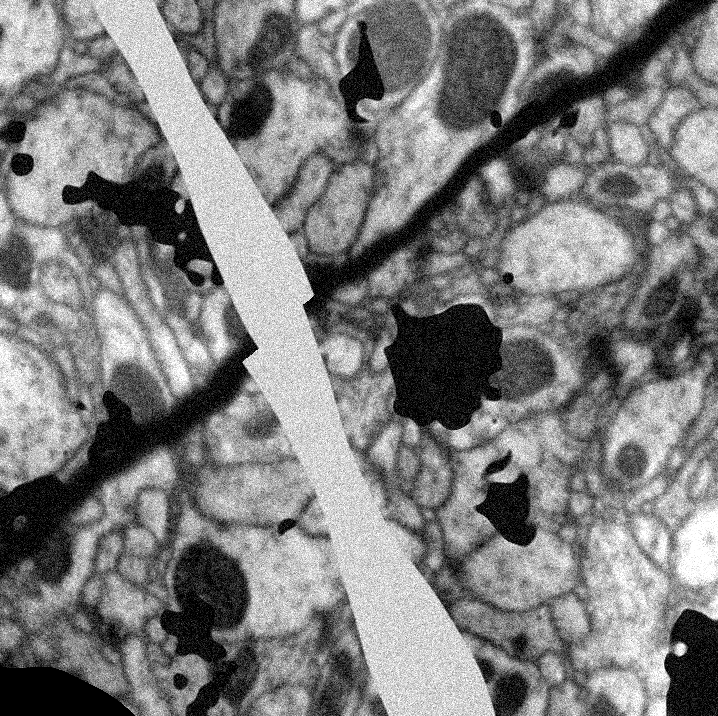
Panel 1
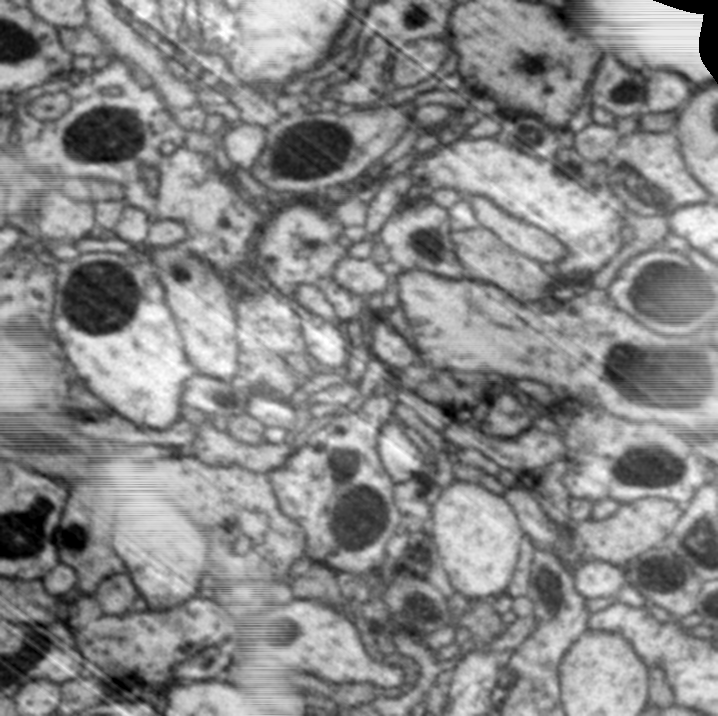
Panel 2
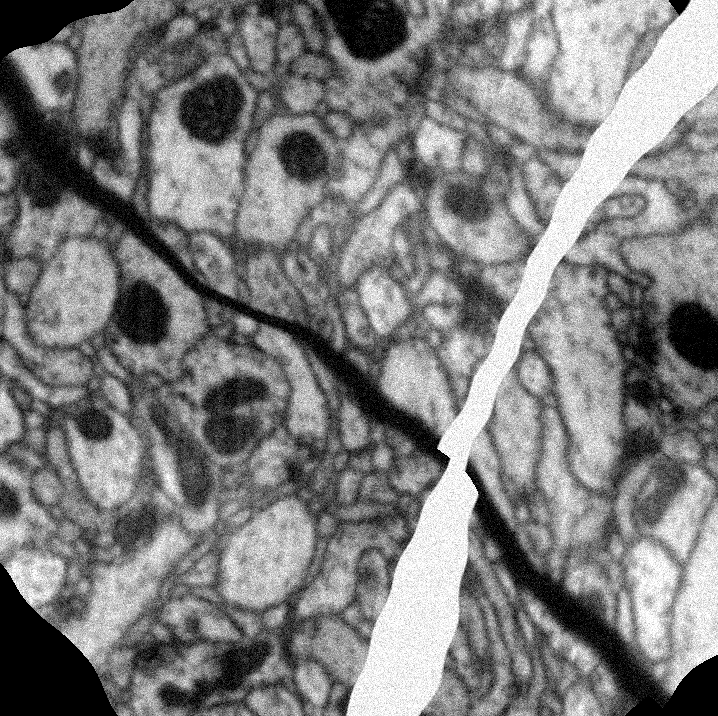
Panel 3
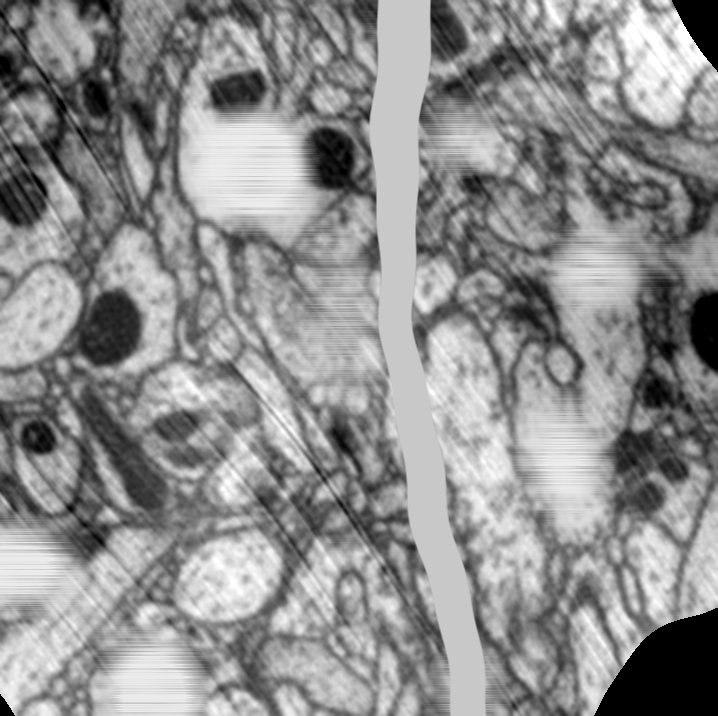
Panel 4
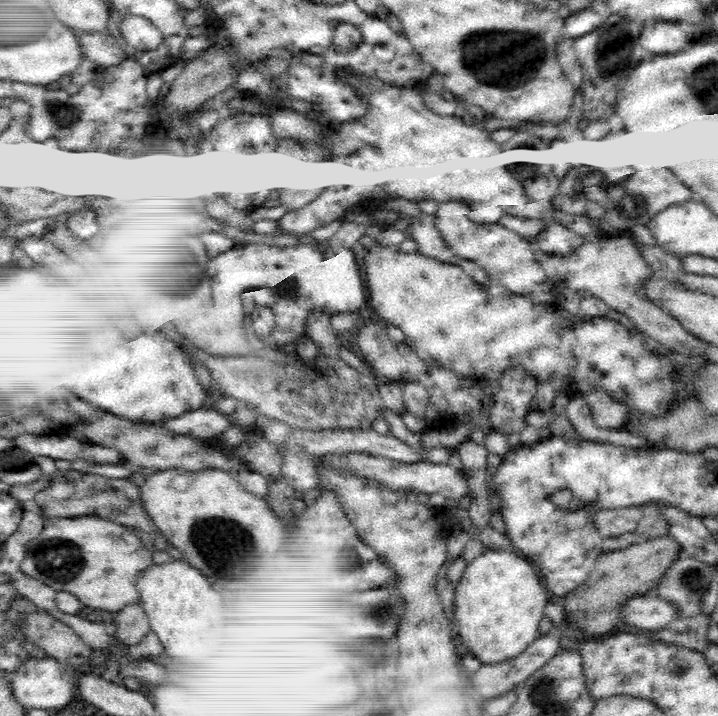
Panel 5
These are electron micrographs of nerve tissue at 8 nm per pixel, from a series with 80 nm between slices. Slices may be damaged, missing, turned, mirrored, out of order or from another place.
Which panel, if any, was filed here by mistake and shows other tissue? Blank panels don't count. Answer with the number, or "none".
none

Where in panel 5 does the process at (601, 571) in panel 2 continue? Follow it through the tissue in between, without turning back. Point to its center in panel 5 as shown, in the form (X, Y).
(651, 612)

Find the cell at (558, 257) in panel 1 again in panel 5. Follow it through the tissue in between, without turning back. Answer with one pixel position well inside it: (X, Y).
(500, 600)

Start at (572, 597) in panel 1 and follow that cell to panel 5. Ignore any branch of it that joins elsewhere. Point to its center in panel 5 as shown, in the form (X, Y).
(131, 625)

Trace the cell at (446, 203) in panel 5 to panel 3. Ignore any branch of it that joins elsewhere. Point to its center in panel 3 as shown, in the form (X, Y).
(533, 374)

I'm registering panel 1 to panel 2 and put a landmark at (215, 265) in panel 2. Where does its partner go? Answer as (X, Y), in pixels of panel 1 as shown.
(187, 465)

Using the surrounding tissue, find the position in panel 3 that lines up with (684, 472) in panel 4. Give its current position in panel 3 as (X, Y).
(681, 476)

